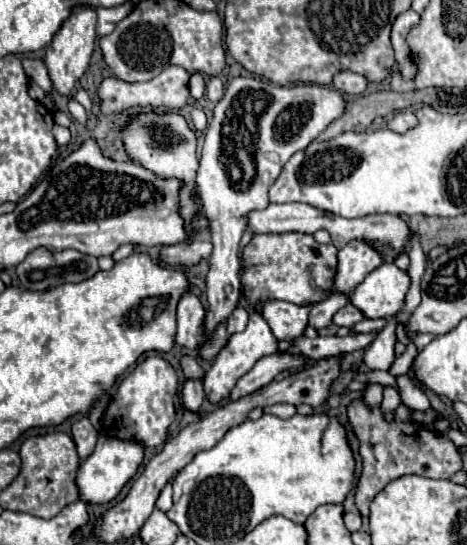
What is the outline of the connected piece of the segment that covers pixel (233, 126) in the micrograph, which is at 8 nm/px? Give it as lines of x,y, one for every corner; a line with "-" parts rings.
239,76
229,82
225,96
213,110
213,120
205,132
201,166
197,170
197,190
213,238
213,252
209,258
211,270
207,274
207,336
211,336
223,318
229,318
239,302
239,242
249,224
249,212
269,206
267,190
277,180
283,164
295,152
305,150
331,122
341,118
345,106
345,96
331,86
279,86
275,82
265,82
259,76

